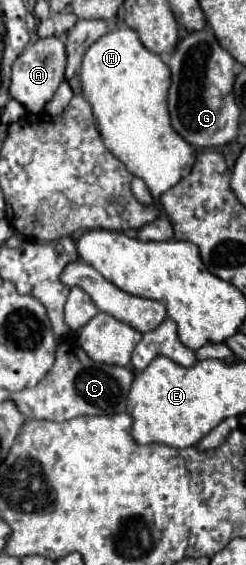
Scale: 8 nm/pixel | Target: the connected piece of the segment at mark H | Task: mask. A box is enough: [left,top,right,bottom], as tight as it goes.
[80,26,196,200]

